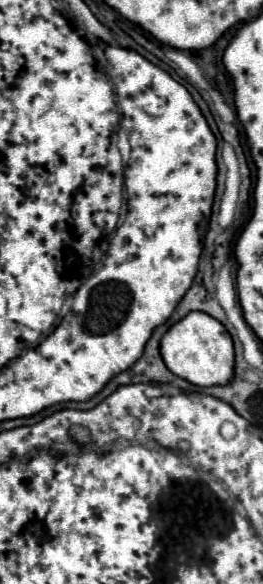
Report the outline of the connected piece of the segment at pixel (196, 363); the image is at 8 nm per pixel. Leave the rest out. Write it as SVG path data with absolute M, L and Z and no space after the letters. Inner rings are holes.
M193 311L185 315L179 323L175 323L161 339L161 357L165 365L177 377L197 385L197 387L211 387L211 385L227 385L231 381L231 369L235 369L235 353L233 341L227 329L213 317L201 311Z

